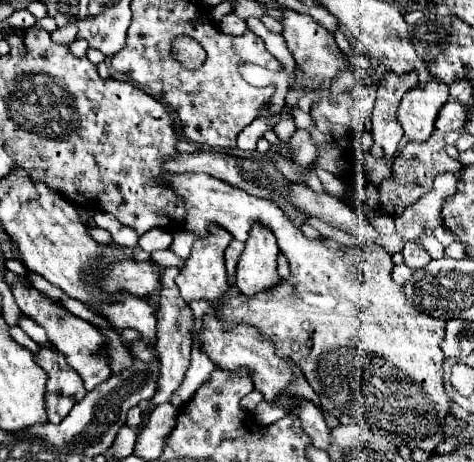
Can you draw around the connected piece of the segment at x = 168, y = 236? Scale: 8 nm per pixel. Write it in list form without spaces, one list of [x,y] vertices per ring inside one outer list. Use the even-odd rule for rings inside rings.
[[[154,228],[139,237],[139,246],[151,254],[153,251],[169,248],[172,241],[172,233],[162,228]]]

